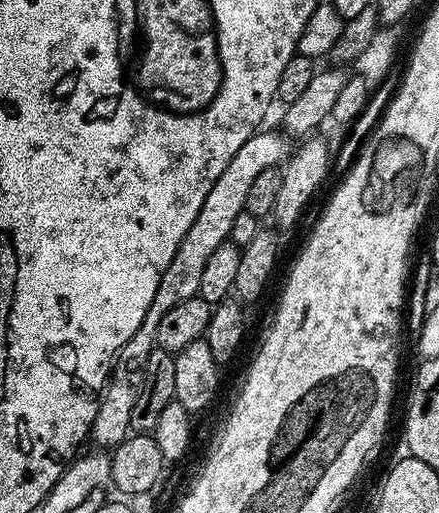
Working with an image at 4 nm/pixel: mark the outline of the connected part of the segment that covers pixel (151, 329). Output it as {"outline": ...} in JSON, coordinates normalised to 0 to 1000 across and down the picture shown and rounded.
{"outline":[[[585,257],[569,273],[560,273],[560,281],[551,281],[551,288],[533,296],[533,312],[515,320],[506,343],[487,351],[487,366],[478,366],[469,390],[460,390],[460,405],[451,405],[451,421],[442,421],[442,437],[433,437],[433,452],[415,460],[415,476],[405,476],[405,491],[396,491],[396,507],[387,507],[378,530],[369,530],[369,546],[360,546],[360,569],[351,569],[351,585],[342,585],[342,600],[314,647],[305,647],[305,655],[296,655],[296,663],[287,663],[287,671],[278,671],[278,678],[267,686],[210,828],[205,854],[228,867],[221,871],[262,873],[292,852],[301,836],[296,811],[305,805],[305,780],[314,780],[314,764],[323,764],[328,712],[342,686],[358,680],[360,624],[369,624],[369,616],[378,616],[378,608],[387,608],[396,593],[415,593],[415,585],[433,585],[453,575],[467,517],[481,495],[497,483],[497,476],[522,470],[533,429],[558,409],[556,400],[560,382],[569,376],[569,359],[579,359],[588,335],[606,335],[606,327],[617,324],[636,326],[658,306],[658,271],[645,259],[601,259]]]}

